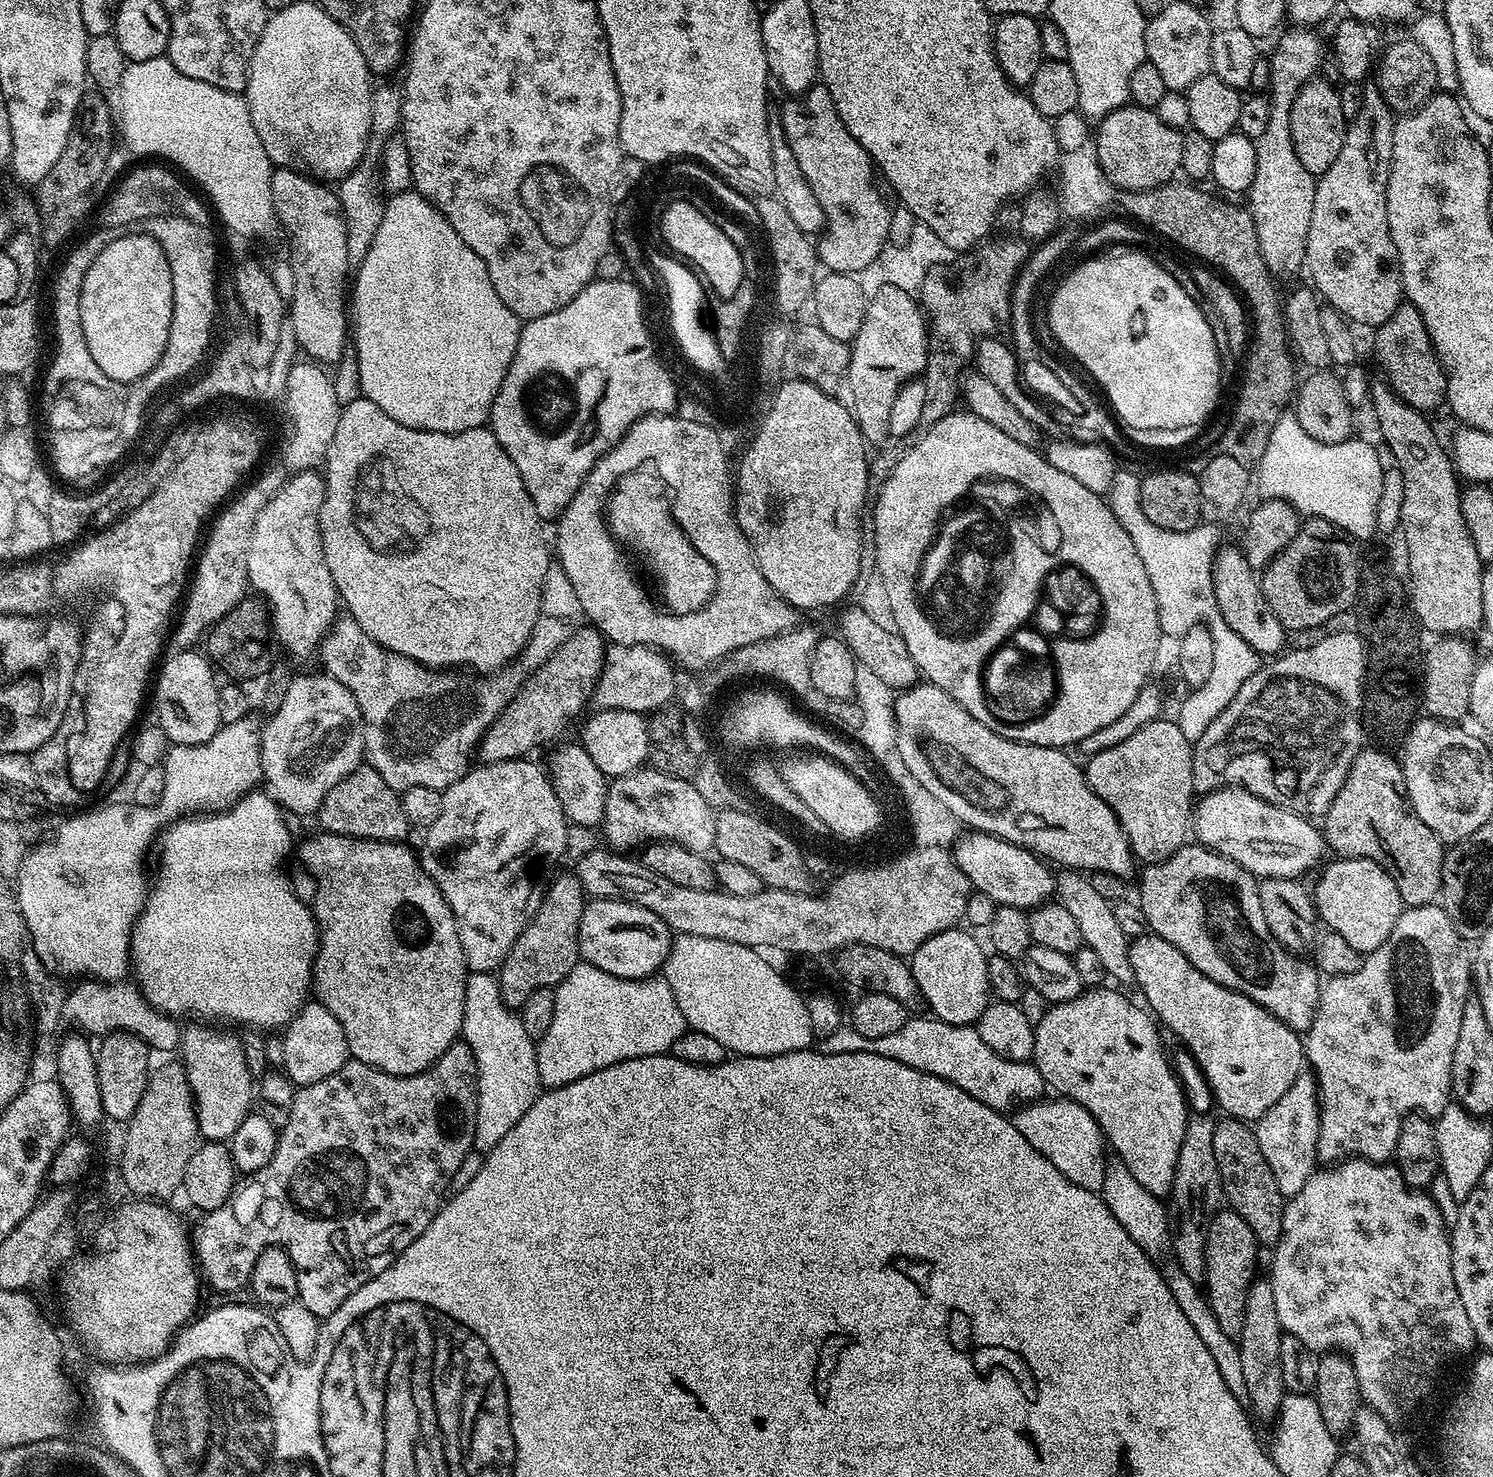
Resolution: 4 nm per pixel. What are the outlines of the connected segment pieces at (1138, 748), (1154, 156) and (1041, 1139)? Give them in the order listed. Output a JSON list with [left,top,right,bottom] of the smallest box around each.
[[1087,718,1194,865],[1094,102,1181,192],[1014,1098,1109,1194]]

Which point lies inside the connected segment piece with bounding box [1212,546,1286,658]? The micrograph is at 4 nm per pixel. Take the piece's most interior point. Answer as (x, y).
(1239, 598)

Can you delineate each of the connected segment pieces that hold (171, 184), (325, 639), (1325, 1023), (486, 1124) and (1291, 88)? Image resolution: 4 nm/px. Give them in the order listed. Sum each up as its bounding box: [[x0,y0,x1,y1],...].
[[93,166,210,242],[318,616,522,793],[1306,902,1474,1166],[460,971,542,1154],[1246,26,1326,278]]

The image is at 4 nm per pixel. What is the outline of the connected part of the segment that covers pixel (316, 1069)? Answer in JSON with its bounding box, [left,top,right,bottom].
[282,1002,350,1086]

